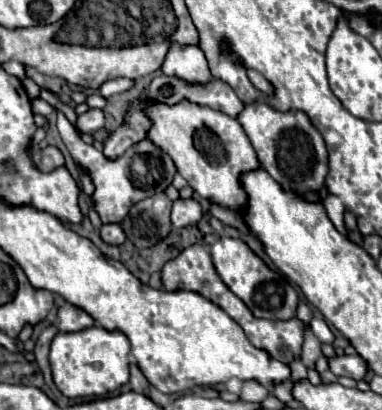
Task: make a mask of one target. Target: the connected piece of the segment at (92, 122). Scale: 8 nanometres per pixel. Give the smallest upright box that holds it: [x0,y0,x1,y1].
[76,108,104,134]

